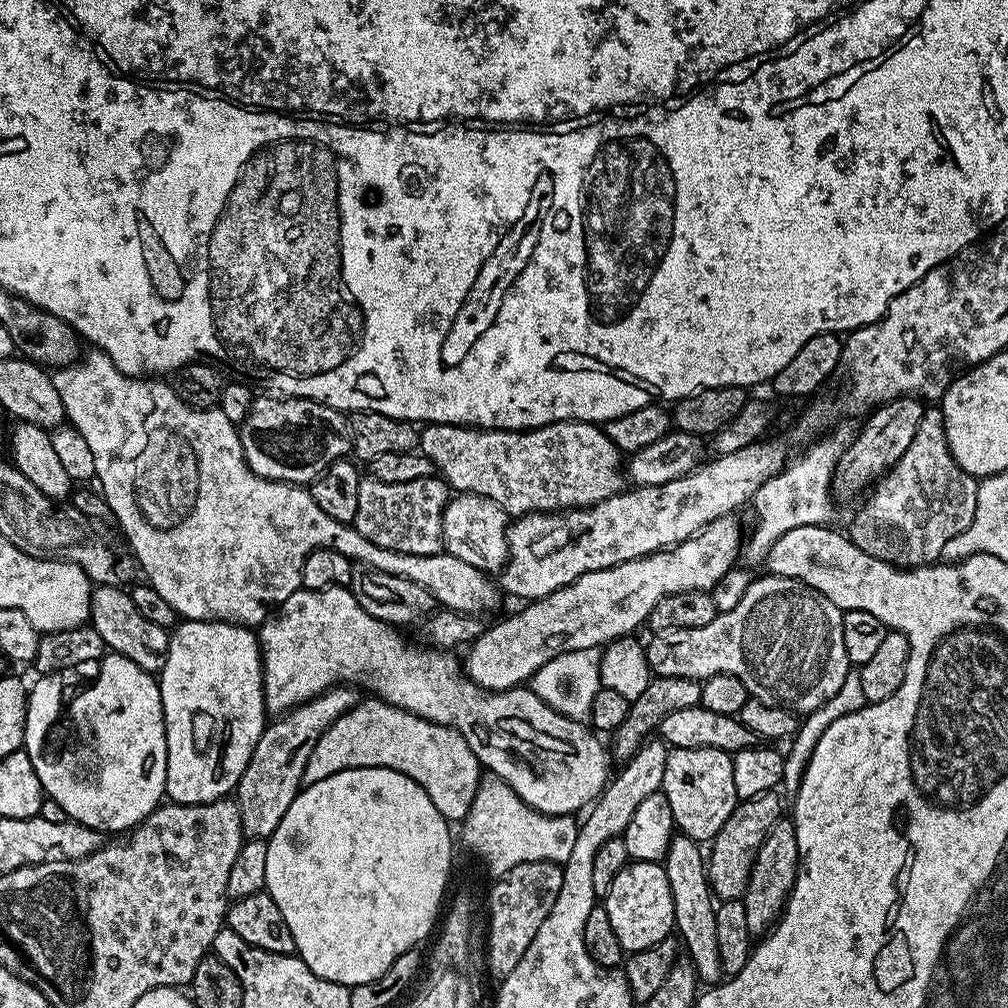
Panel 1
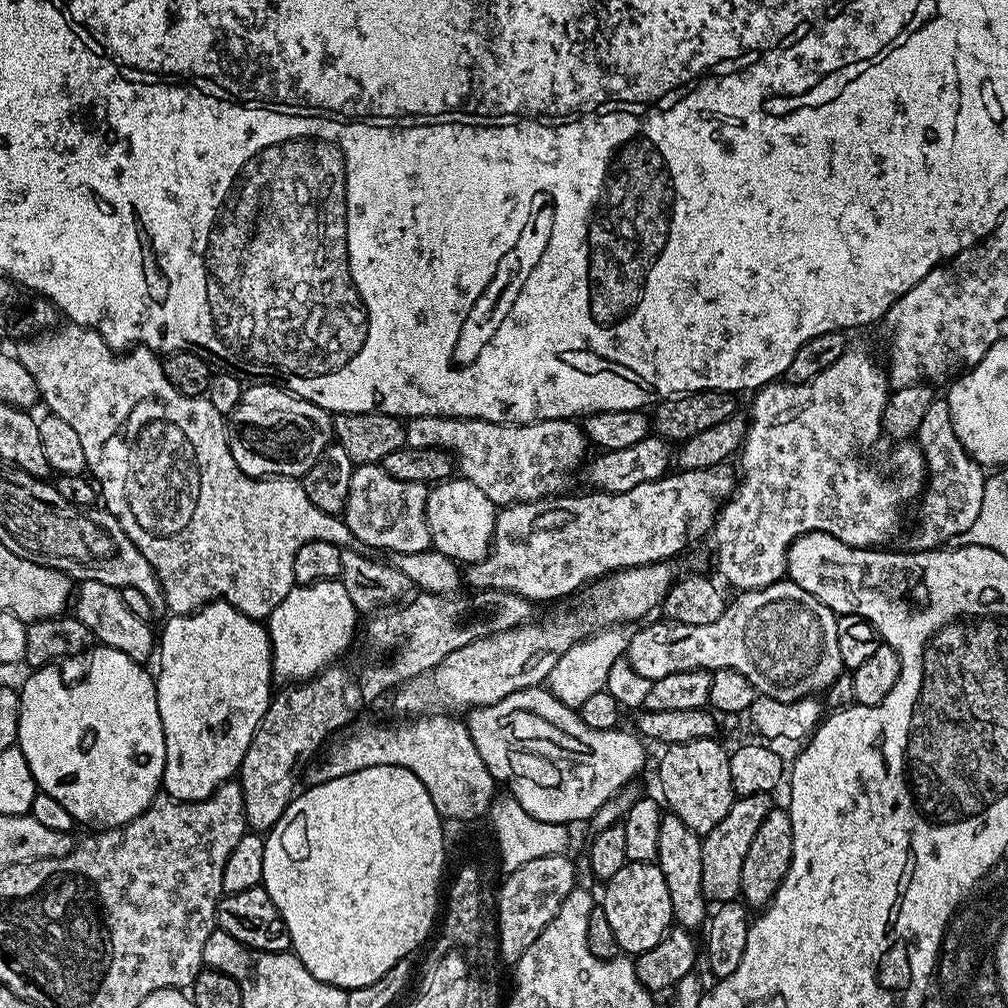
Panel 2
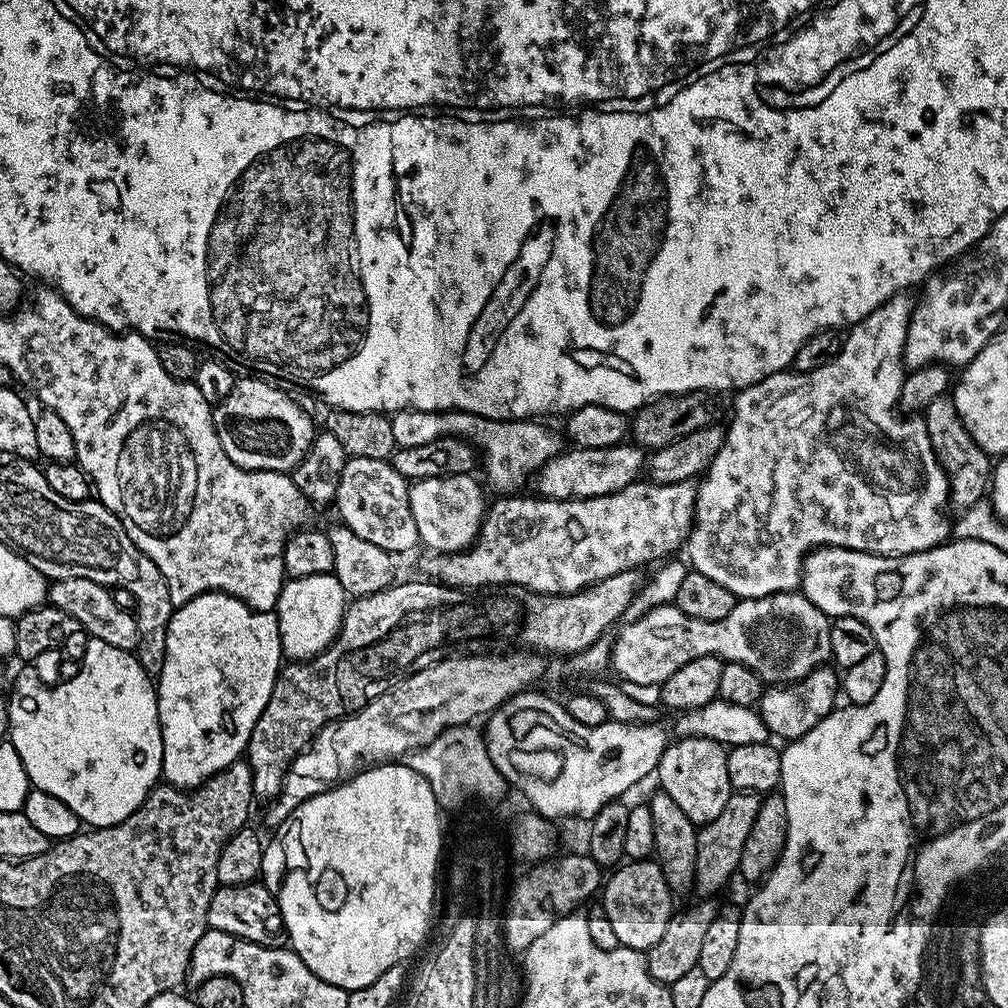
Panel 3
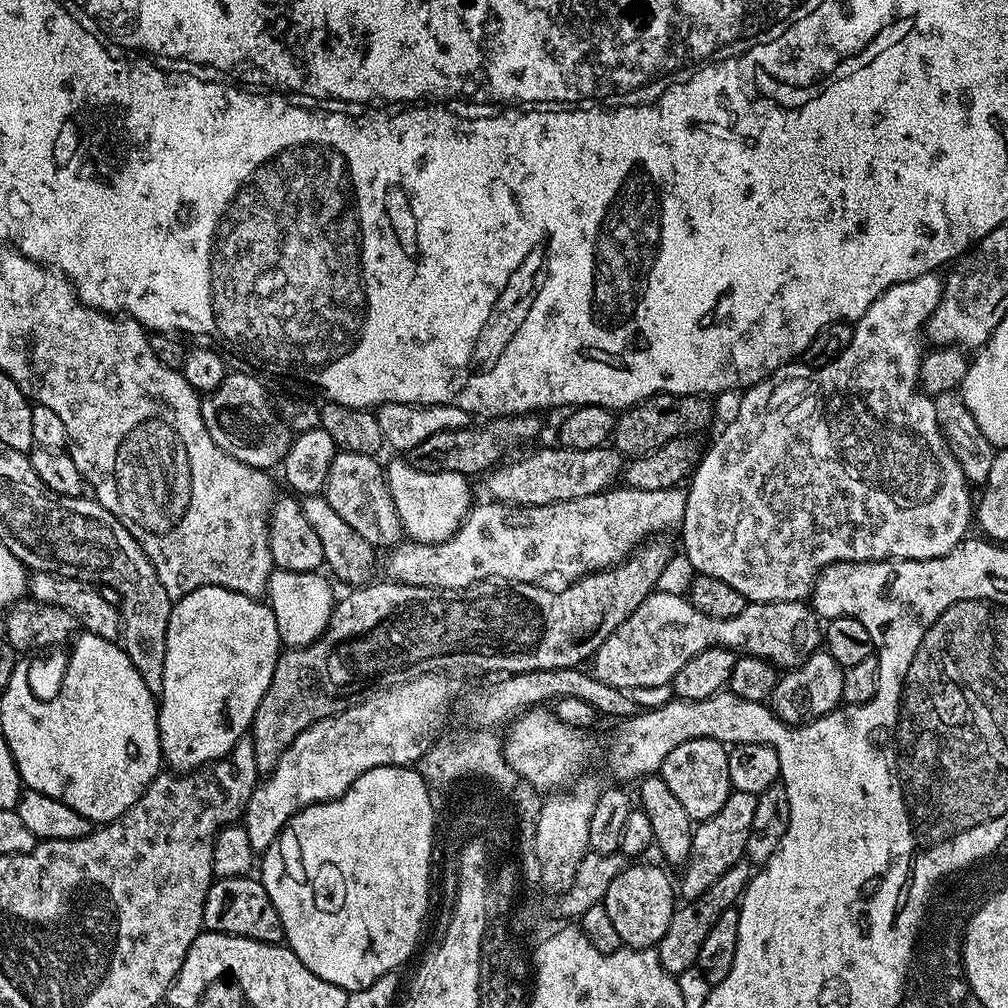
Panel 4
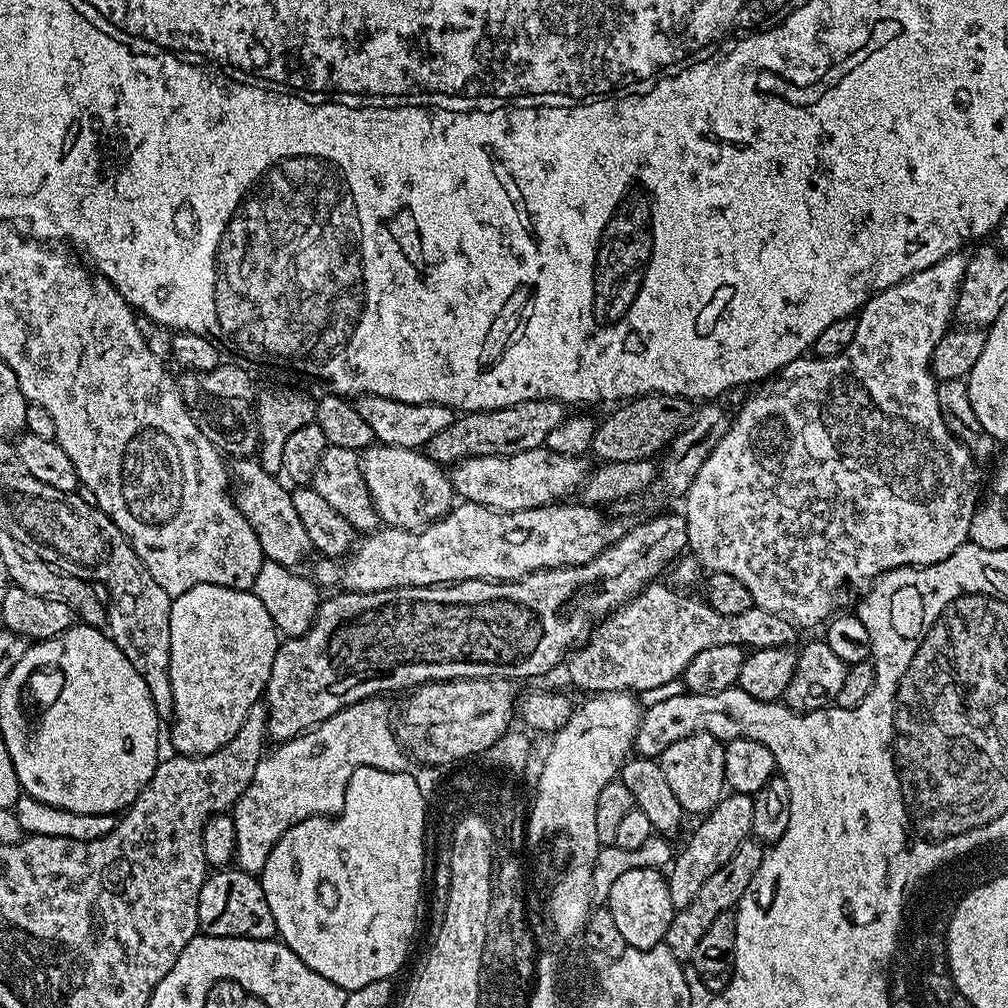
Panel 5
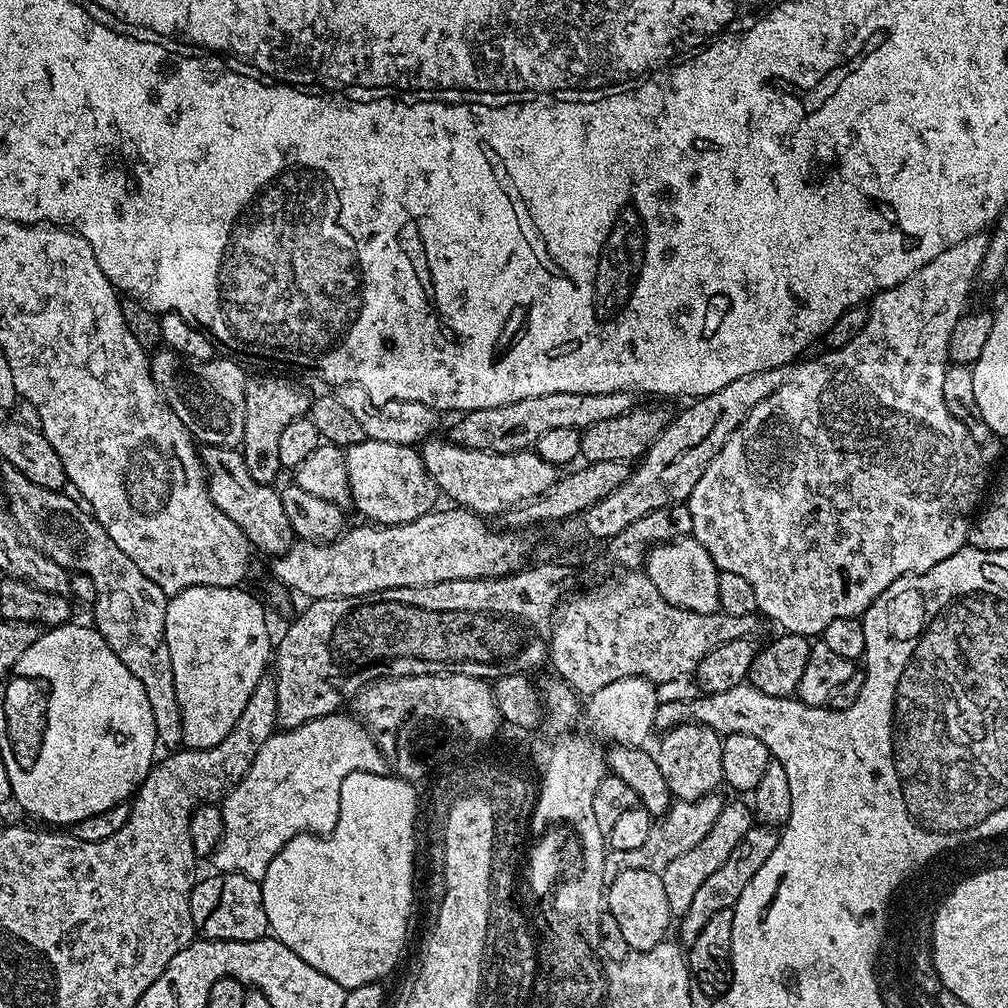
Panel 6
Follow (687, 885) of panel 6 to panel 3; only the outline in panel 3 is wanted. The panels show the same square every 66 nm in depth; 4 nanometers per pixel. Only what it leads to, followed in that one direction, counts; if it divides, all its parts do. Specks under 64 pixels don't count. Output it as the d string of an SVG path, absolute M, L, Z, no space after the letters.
M733 791L730 802L722 809L722 814L714 818L714 822L703 825L697 831L698 862L696 863L695 895L700 898L716 898L728 884L728 879L737 875L742 858L742 846L746 846L746 838L754 827L754 818L758 818L758 806L762 799L758 792Z

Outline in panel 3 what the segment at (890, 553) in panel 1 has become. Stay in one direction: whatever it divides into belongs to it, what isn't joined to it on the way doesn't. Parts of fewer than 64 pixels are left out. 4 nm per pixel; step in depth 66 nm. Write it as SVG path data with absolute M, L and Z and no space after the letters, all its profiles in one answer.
M945 394L934 398L934 402L930 402L930 406L924 409L922 419L926 422L930 442L936 451L936 459L943 464L944 472L948 475L951 507L960 508L959 510L973 508L978 501L985 499L989 491L993 461L988 453L978 446L978 442L974 442L974 438L960 421L951 395Z

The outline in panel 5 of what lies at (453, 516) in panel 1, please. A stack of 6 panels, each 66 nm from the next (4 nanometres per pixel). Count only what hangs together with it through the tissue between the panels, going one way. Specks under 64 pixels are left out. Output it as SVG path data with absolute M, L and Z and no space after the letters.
M377 443L364 449L362 471L379 519L394 528L424 528L442 519L454 507L449 473L423 451Z

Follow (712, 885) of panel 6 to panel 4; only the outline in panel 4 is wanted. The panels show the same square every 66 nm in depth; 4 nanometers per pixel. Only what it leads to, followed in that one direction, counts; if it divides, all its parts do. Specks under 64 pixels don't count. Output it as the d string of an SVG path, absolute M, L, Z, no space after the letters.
M741 862L730 866L730 870L726 870L726 874L722 874L722 878L718 878L718 882L714 882L714 886L706 890L706 894L702 894L702 898L681 903L679 905L681 908L677 912L675 909L669 915L666 934L660 936L660 943L656 948L658 958L667 972L680 978L683 977L683 972L693 971L696 968L698 950L702 950L702 942L706 934L710 934L710 926L714 926L714 922L718 922L718 918L726 914L726 910L739 905L744 889L748 887L753 875L754 868L751 863Z

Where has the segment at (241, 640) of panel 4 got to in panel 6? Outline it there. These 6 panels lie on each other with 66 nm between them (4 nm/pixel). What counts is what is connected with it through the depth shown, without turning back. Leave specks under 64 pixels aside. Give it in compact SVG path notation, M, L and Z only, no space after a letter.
M190 586L186 590L175 593L169 599L166 606L166 626L164 627L164 641L168 643L170 658L172 659L172 669L174 670L174 690L178 694L178 706L182 714L182 734L183 743L190 748L213 748L222 742L234 730L234 722L238 722L242 710L246 710L246 702L250 702L250 694L254 694L254 686L269 671L270 661L274 656L274 636L268 633L268 620L264 617L265 605L255 600L248 592L243 592L243 587L219 588L218 586Z

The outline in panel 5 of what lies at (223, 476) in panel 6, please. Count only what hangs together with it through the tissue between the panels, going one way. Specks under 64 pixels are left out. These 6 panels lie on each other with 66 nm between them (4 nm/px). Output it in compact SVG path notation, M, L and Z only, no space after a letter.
M256 458L237 459L231 465L230 472L235 480L236 509L250 522L250 526L254 526L254 534L258 534L264 559L293 570L299 569L299 564L308 555L313 555L314 549L306 526L302 526L302 518L298 518L298 510L294 510L291 491L287 487L284 489L275 475L267 473Z

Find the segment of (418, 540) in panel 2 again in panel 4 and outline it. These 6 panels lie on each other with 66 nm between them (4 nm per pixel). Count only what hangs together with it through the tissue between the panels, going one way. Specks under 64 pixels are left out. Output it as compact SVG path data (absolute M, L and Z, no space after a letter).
M337 451L334 462L330 464L330 474L322 494L328 499L330 506L334 506L334 511L349 526L354 526L354 530L358 530L362 538L366 538L366 542L374 546L395 546L401 543L402 527L386 483L385 469L378 461L376 456Z

